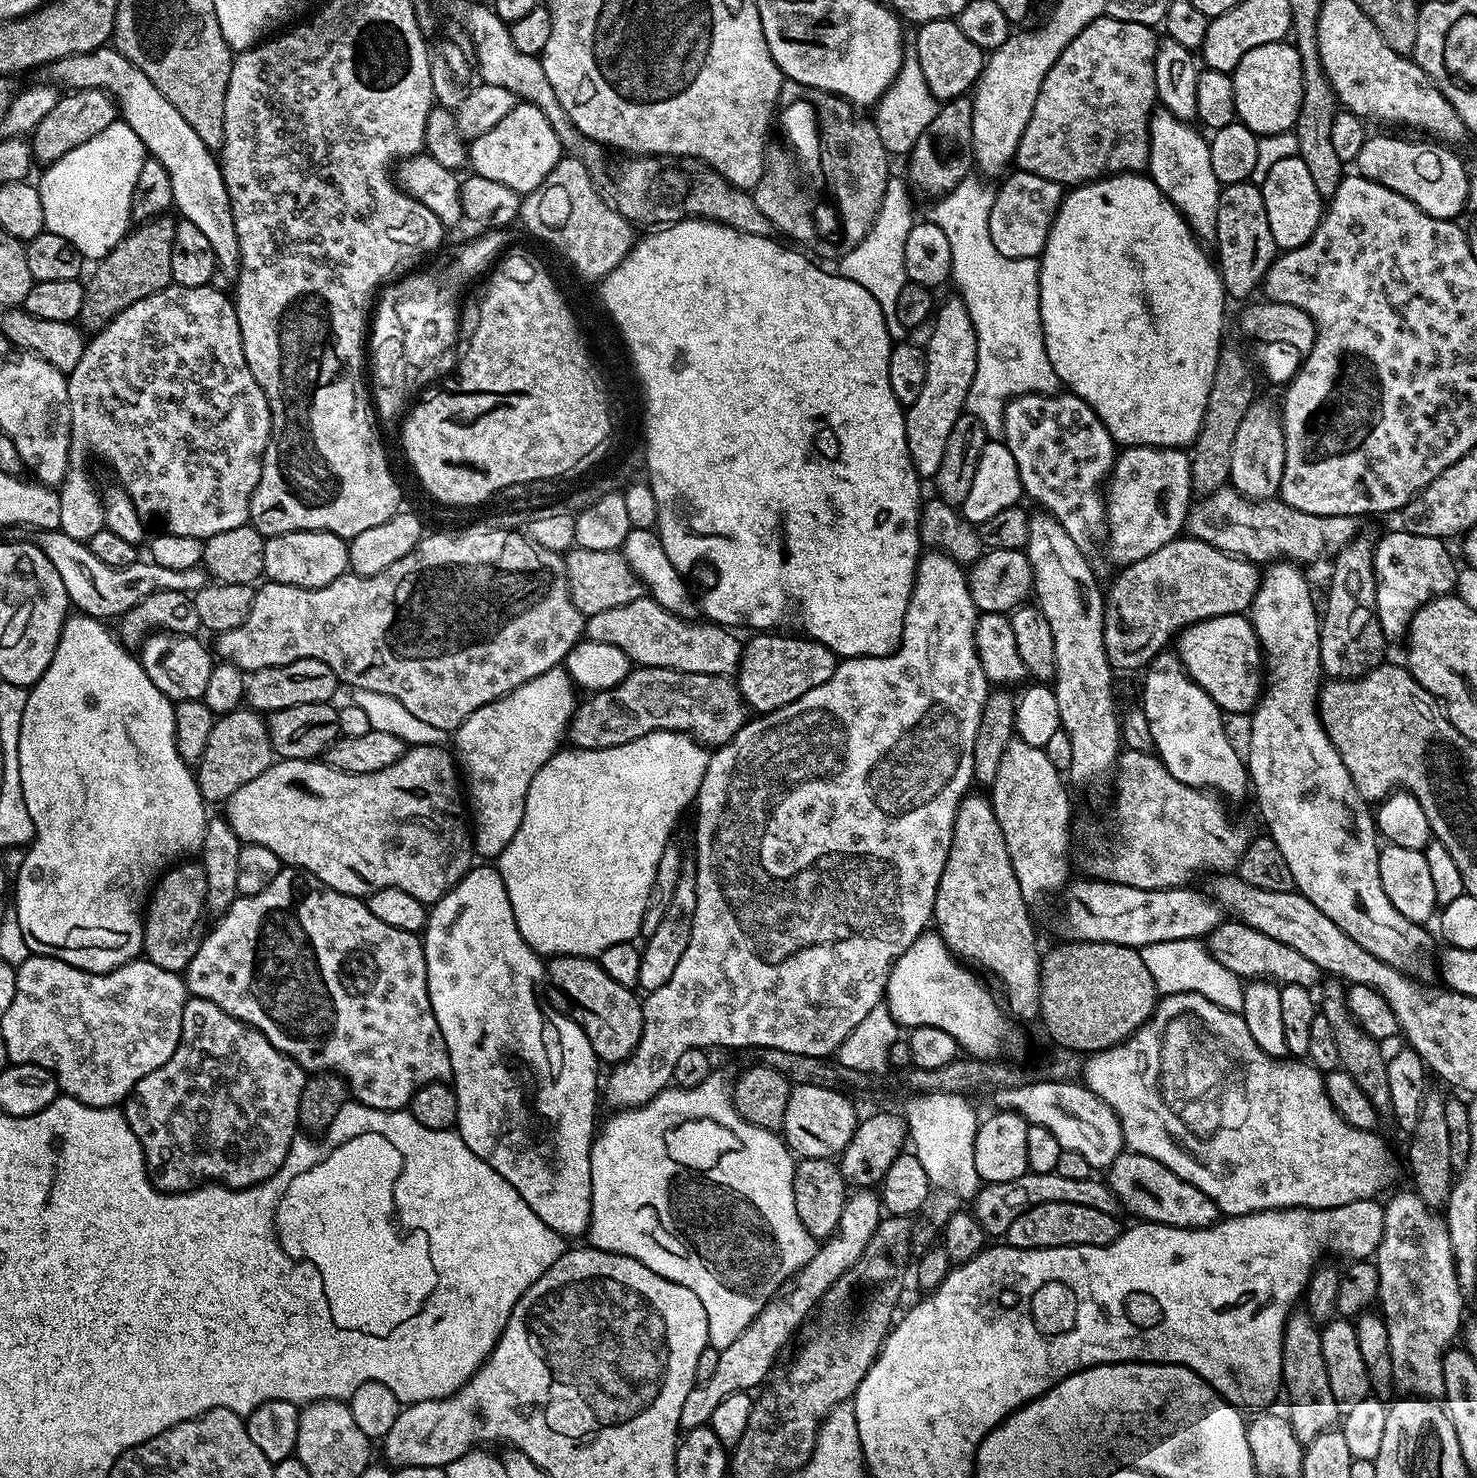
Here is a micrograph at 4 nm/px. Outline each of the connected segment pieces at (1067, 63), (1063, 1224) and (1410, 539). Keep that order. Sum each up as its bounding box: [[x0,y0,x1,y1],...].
[[1015,16,1158,186],[1006,1202,1122,1248],[1372,531,1457,641]]

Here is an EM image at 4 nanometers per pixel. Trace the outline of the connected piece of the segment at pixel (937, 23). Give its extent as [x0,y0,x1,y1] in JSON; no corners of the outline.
[914,18,985,102]

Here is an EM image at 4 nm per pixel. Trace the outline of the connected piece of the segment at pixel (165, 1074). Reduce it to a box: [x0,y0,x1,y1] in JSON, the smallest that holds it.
[122,998,306,1192]

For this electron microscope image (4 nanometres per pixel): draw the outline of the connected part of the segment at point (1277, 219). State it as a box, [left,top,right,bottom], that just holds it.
[1259,154,1322,249]

